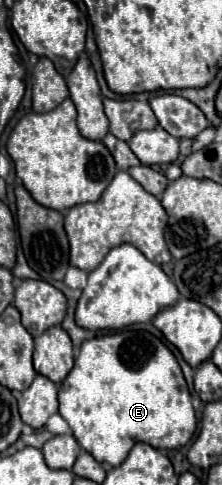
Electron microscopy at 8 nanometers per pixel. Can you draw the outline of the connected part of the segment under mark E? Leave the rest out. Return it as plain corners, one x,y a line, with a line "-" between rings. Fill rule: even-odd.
135,328
97,336
81,344
81,352
75,358
73,370
59,386
59,414
71,426
71,432
79,444
97,462
113,468
121,466
137,442
145,442
157,450
175,450
189,444
197,428
191,394
173,352
153,334

